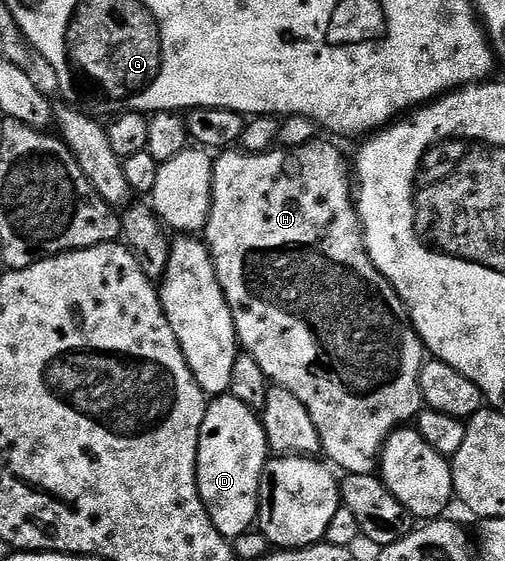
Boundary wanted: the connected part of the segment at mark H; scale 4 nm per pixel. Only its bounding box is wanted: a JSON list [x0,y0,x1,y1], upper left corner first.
[205,140,425,474]

